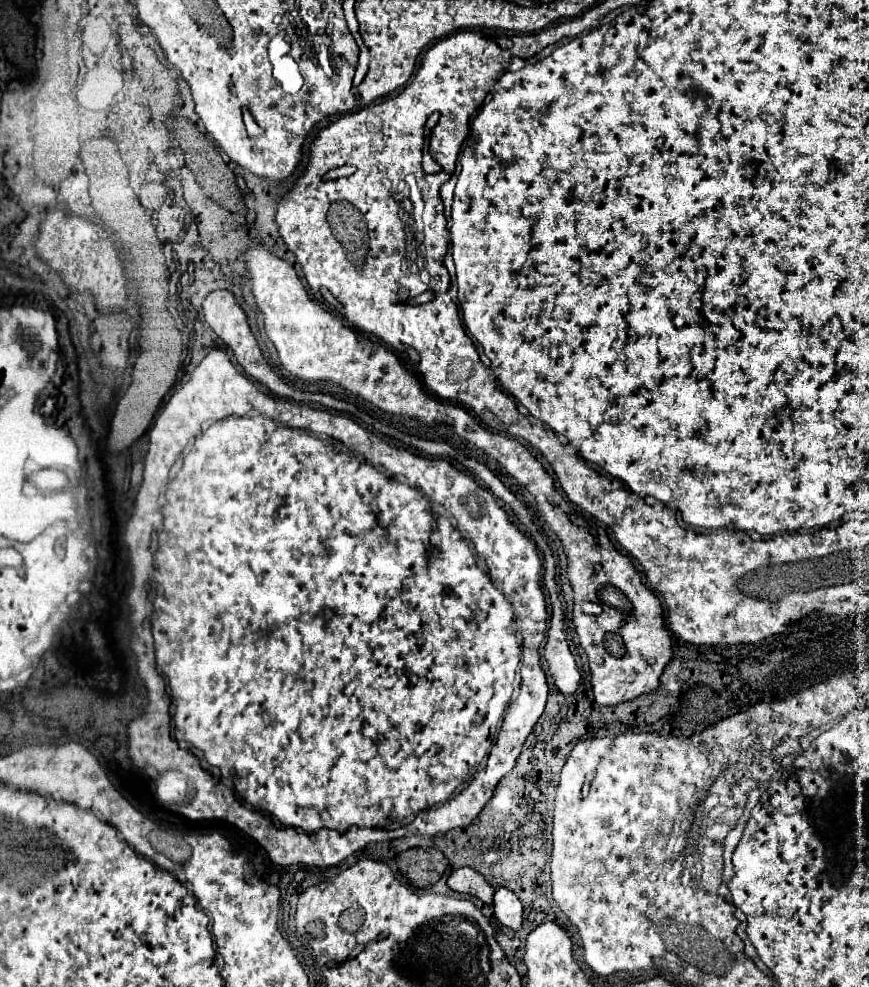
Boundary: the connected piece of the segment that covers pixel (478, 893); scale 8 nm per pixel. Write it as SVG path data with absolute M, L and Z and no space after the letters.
M457 868L449 874L447 878L447 886L453 890L453 892L459 892L459 894L469 894L469 896L475 896L479 898L481 902L485 904L491 904L493 902L493 888L487 884L487 880L475 872L473 868Z

